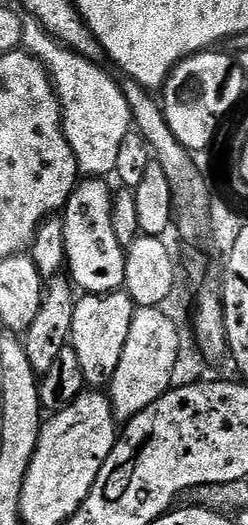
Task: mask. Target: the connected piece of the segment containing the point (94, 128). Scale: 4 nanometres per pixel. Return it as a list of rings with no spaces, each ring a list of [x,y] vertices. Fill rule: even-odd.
[[[34,19],[24,20],[22,48],[32,57],[38,57],[51,76],[51,84],[59,96],[59,110],[63,112],[63,138],[73,147],[80,174],[91,179],[110,178],[117,167],[121,143],[133,129],[122,86],[102,69],[102,64],[67,49]]]

